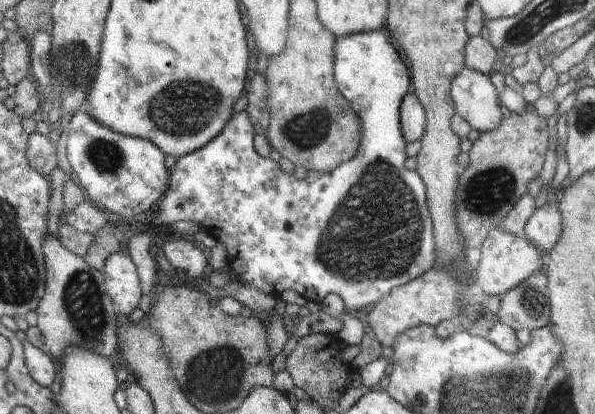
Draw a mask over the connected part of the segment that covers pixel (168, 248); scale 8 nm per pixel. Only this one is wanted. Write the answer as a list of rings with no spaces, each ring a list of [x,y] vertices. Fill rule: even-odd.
[[[173,237],[166,239],[162,245],[162,250],[166,255],[170,265],[177,269],[185,269],[193,277],[199,277],[205,267],[207,267],[207,257],[195,249],[191,243],[187,243],[185,239],[173,239]]]

